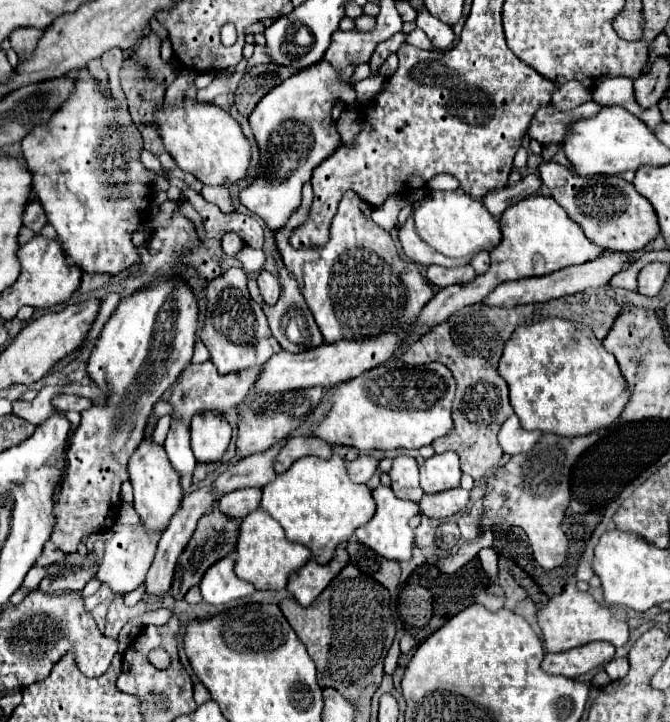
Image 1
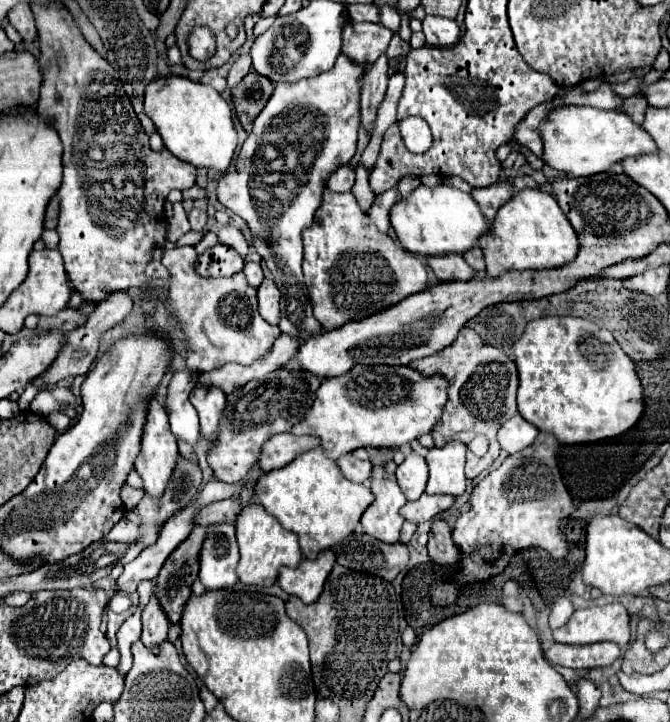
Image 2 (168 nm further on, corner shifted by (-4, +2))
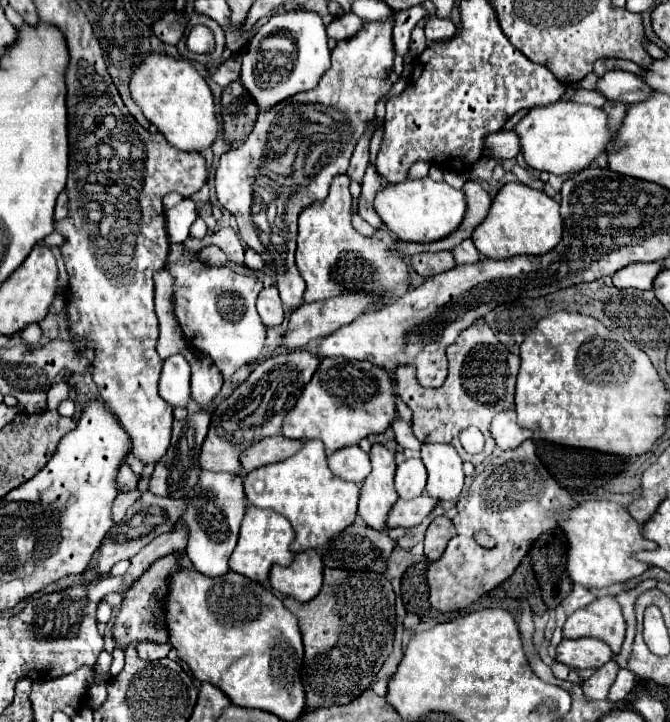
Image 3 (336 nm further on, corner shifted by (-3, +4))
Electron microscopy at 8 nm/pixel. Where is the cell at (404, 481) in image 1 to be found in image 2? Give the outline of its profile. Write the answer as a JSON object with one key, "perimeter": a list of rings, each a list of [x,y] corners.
{"perimeter":[[[411,453],[405,457],[405,461],[397,467],[397,481],[401,491],[409,501],[415,501],[425,493],[425,483],[427,483],[427,463],[421,455]]]}

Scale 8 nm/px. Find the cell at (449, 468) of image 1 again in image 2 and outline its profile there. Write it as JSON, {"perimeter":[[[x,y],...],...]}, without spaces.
{"perimeter":[[[449,441],[443,447],[433,447],[427,453],[429,465],[429,495],[463,495],[465,491],[465,451],[467,447],[457,441]]]}

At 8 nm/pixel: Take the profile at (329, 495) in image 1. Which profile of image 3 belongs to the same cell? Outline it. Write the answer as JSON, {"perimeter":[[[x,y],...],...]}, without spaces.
{"perimeter":[[[316,439],[306,441],[304,447],[286,461],[250,471],[244,477],[244,493],[254,507],[272,509],[292,523],[296,539],[290,549],[294,553],[312,547],[322,547],[336,533],[352,525],[356,517],[356,505],[360,499],[360,487],[356,483],[348,483],[332,475],[326,463],[324,445]]]}

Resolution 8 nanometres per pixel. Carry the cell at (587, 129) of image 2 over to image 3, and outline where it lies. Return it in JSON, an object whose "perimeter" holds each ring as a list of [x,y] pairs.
{"perimeter":[[[558,101],[544,107],[532,107],[524,119],[514,127],[520,135],[522,155],[532,169],[548,171],[554,175],[580,173],[600,153],[606,153],[616,135],[608,129],[608,115],[594,107],[574,101]]]}

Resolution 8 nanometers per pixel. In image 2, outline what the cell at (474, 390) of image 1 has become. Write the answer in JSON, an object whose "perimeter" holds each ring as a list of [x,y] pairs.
{"perimeter":[[[469,327],[461,331],[457,341],[445,351],[439,351],[437,355],[417,359],[409,363],[411,369],[419,371],[421,375],[429,377],[433,371],[449,381],[447,387],[447,403],[443,407],[443,415],[433,427],[431,435],[435,445],[443,445],[447,441],[461,441],[465,445],[471,443],[475,435],[485,435],[489,439],[489,451],[485,457],[475,457],[471,451],[467,451],[467,471],[465,475],[469,479],[477,479],[485,469],[491,467],[491,463],[499,457],[501,447],[497,441],[497,429],[501,427],[505,417],[513,417],[517,413],[515,403],[515,391],[517,391],[517,367],[511,357],[507,357],[505,351],[483,343],[483,339]]]}

